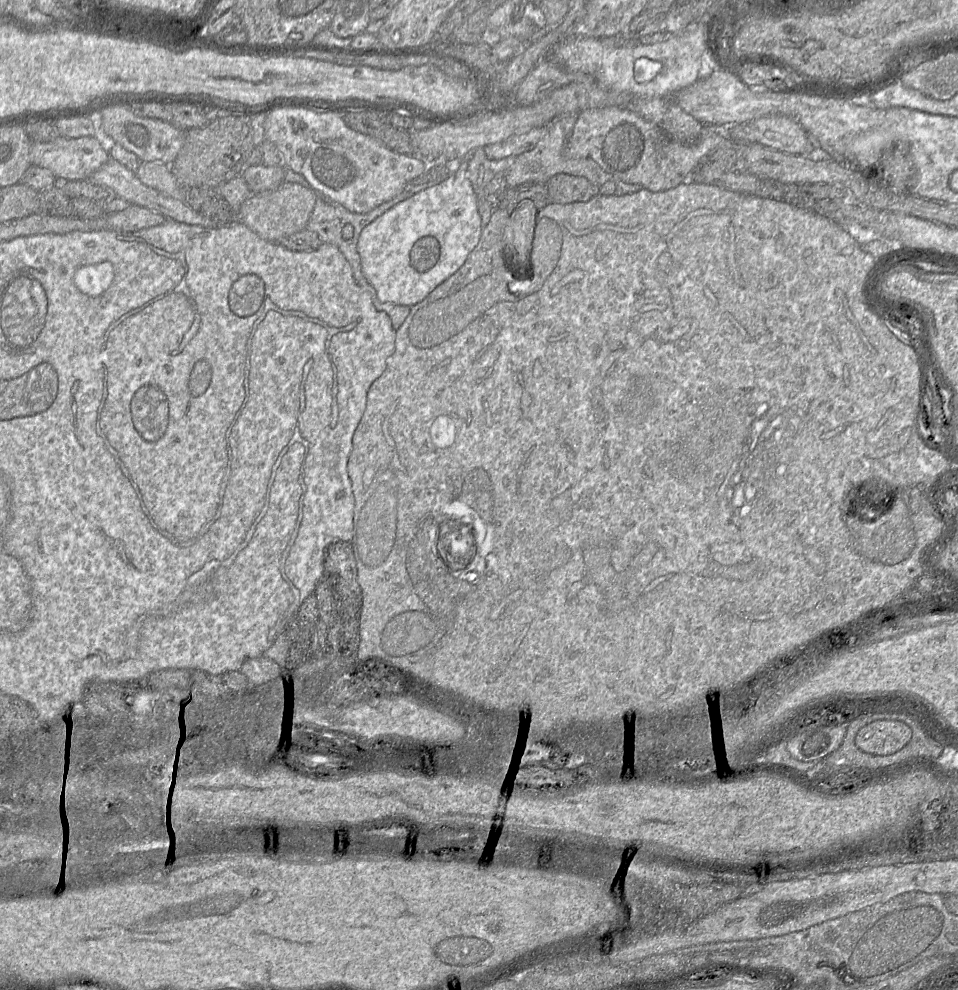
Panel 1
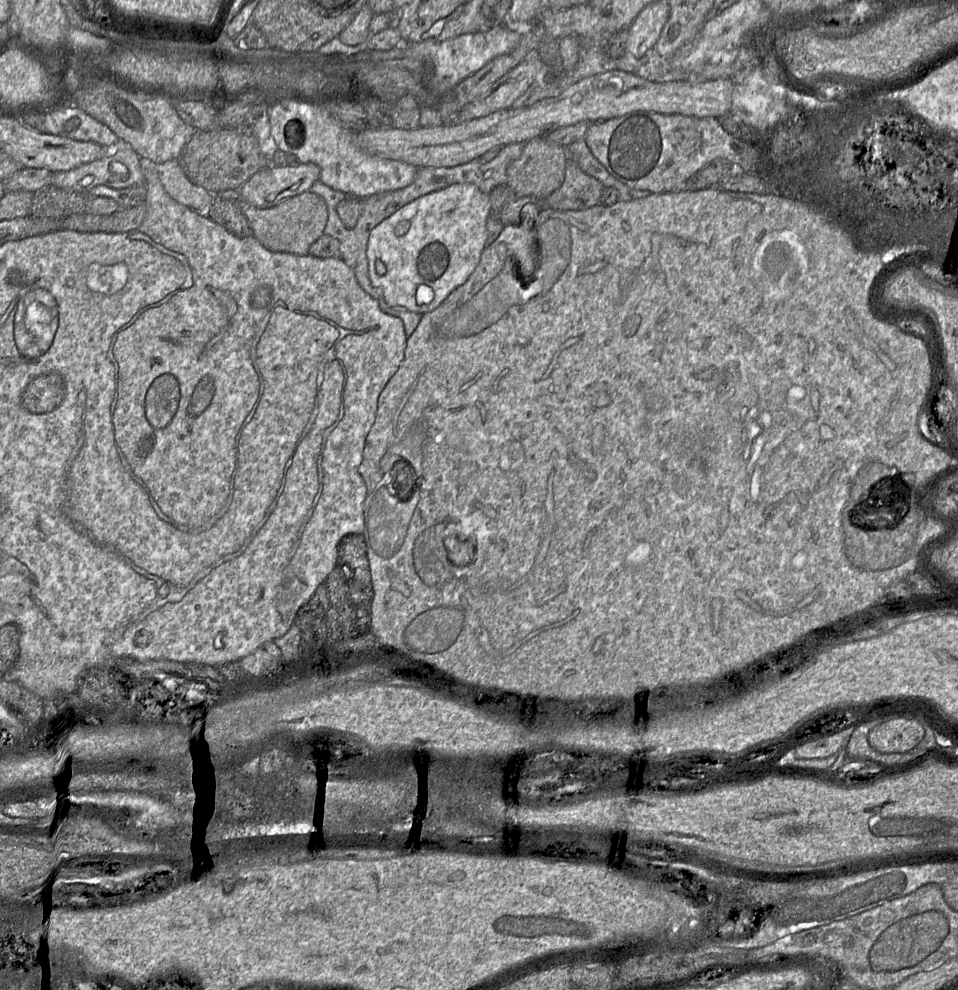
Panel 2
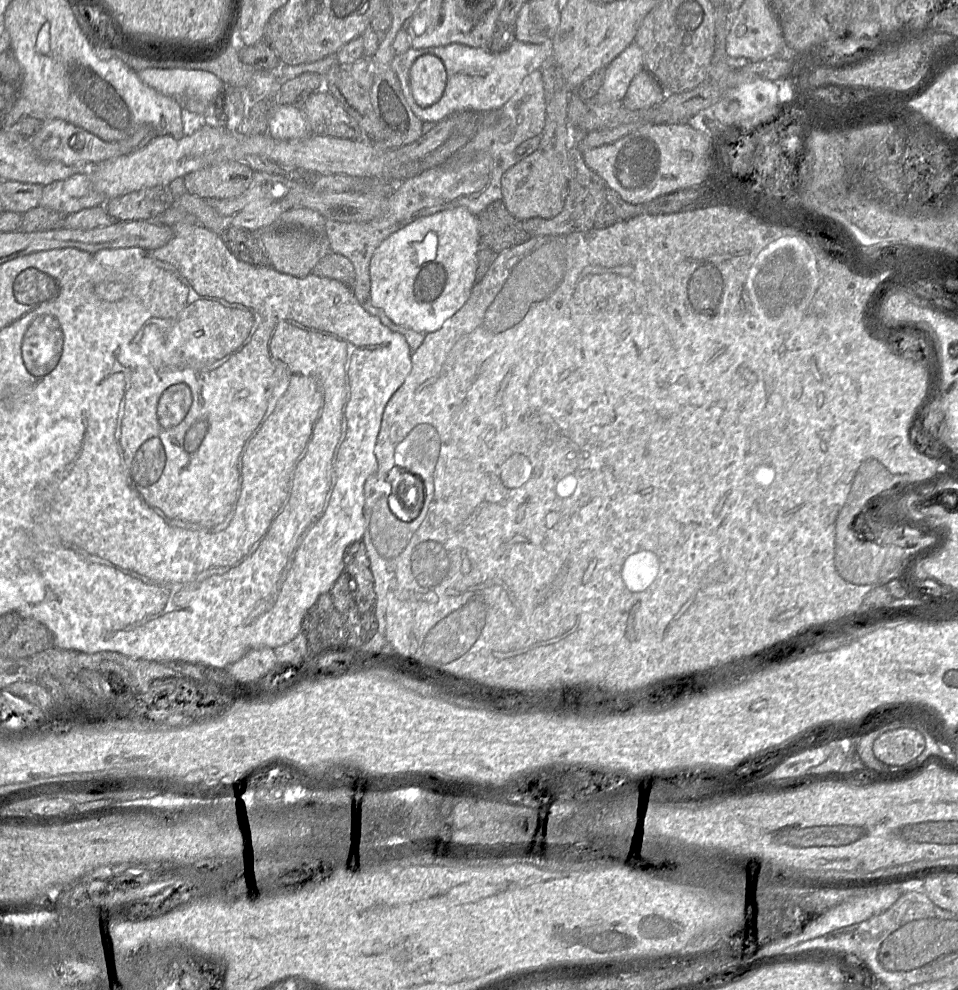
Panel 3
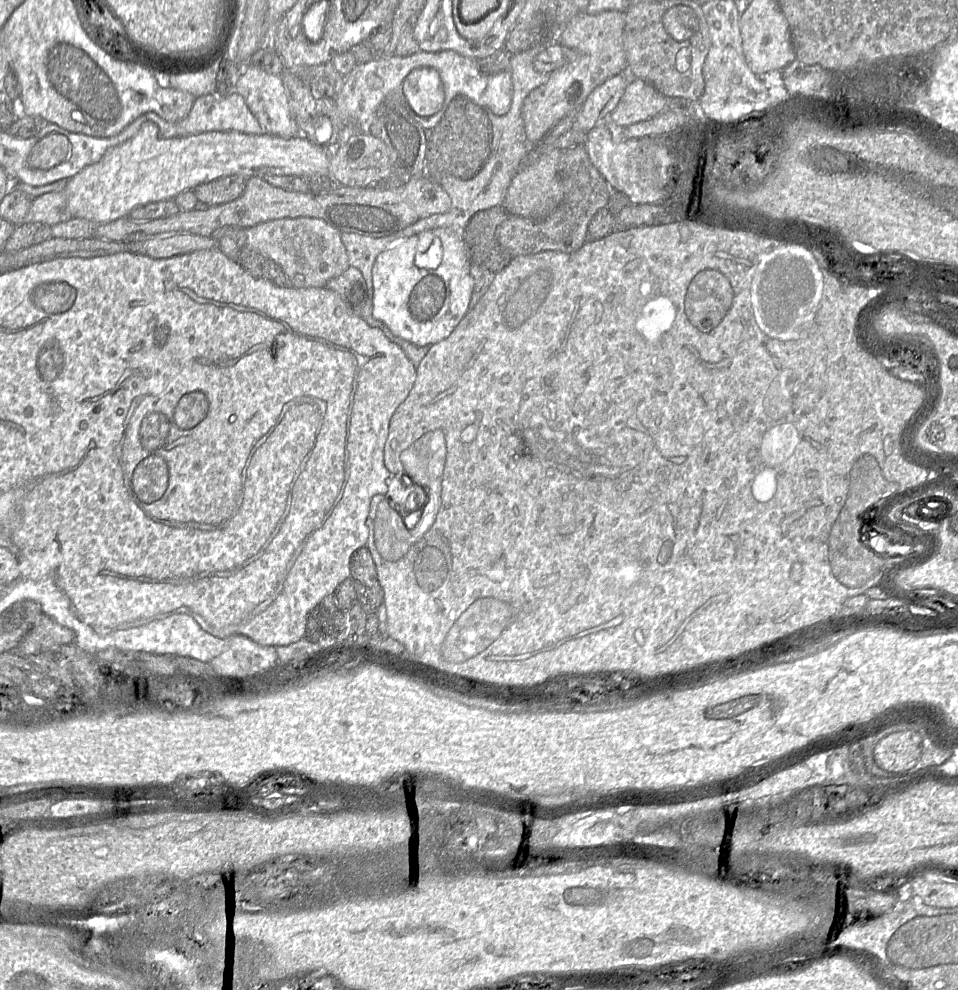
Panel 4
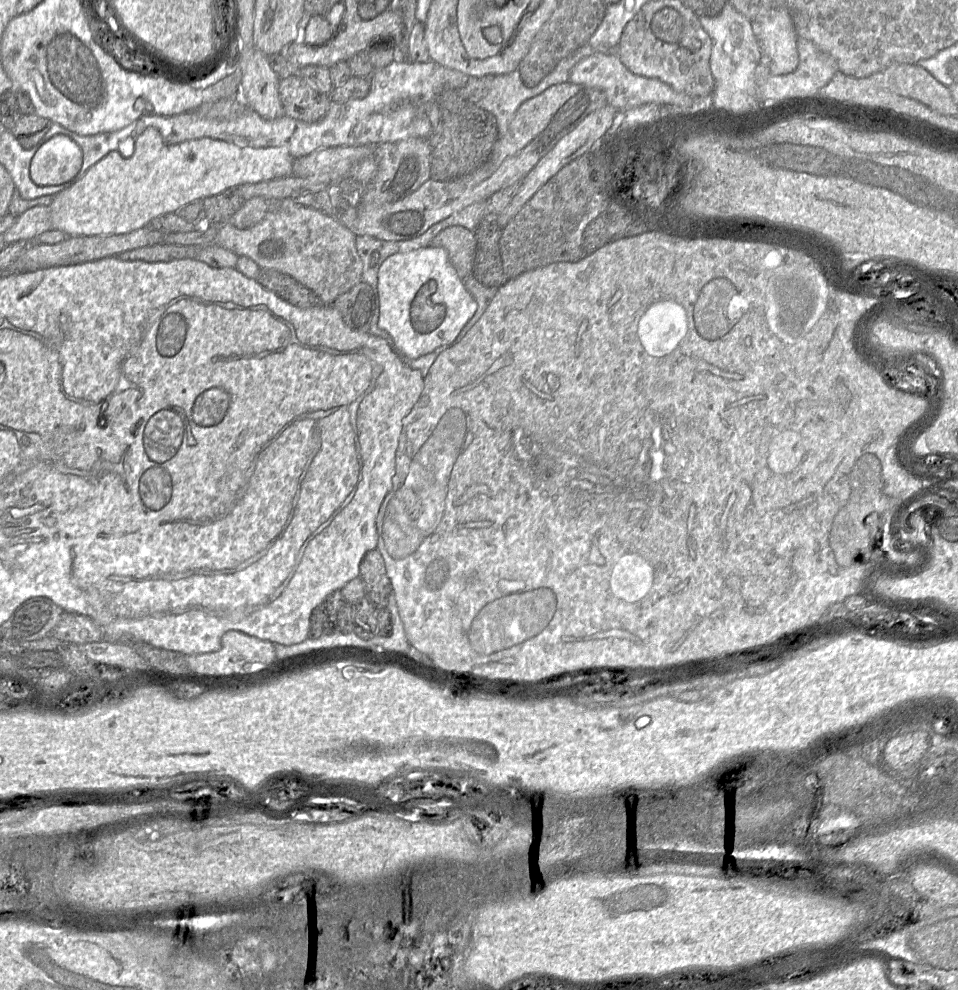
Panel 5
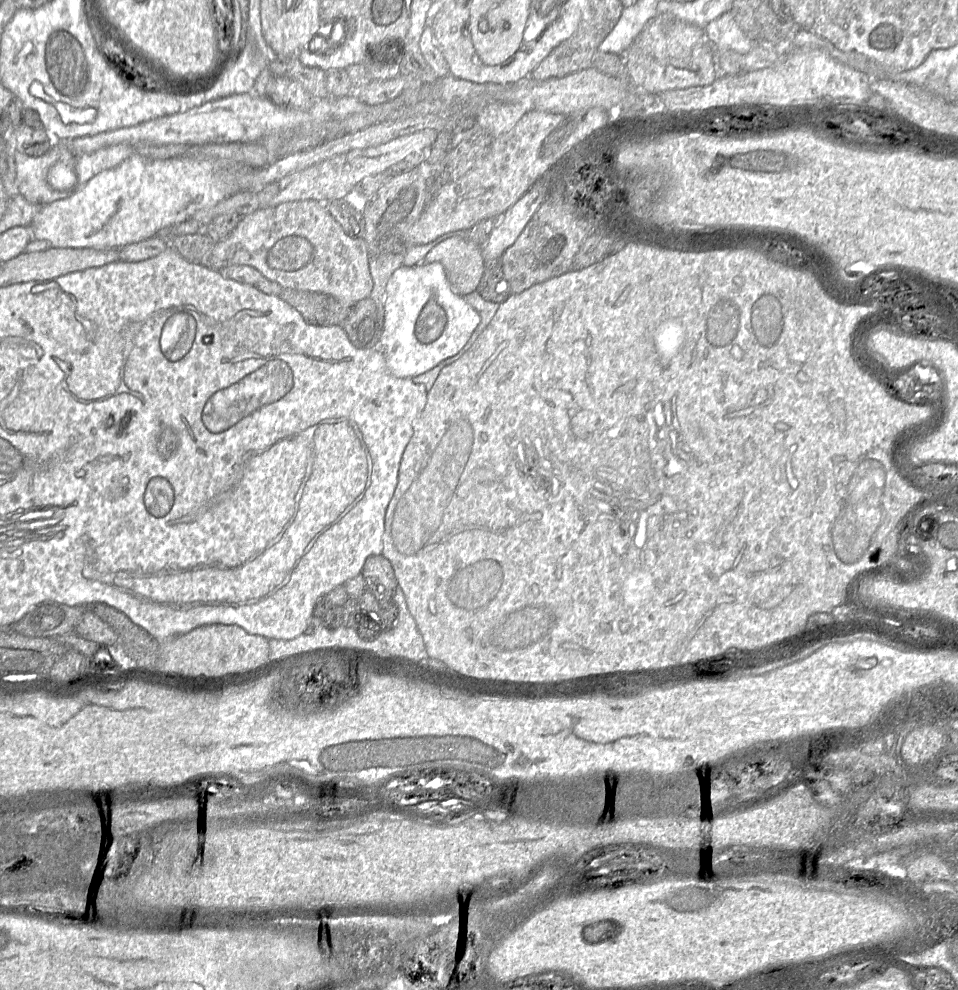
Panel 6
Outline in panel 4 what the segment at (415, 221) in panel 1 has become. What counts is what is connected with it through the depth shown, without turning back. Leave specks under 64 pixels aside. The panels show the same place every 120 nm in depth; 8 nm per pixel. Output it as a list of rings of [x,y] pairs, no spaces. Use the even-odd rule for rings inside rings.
[[[440,228],[436,230],[425,231],[407,239],[404,239],[398,245],[381,252],[374,262],[372,268],[372,280],[374,286],[372,313],[375,319],[385,323],[395,336],[409,341],[417,346],[433,345],[437,342],[444,340],[453,332],[459,322],[471,309],[471,299],[474,289],[474,281],[470,274],[470,266],[471,260],[468,255],[467,246],[464,241],[464,238],[460,233],[456,231]]]

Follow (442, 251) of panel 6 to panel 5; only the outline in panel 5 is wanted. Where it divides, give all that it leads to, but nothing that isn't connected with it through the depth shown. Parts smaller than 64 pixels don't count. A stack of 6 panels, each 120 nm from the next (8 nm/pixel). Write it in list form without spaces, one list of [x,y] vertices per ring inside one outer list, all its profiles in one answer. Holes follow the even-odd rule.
[[[460,226],[449,227],[439,233],[429,247],[445,249],[450,263],[462,280],[472,274],[476,253],[474,231]]]

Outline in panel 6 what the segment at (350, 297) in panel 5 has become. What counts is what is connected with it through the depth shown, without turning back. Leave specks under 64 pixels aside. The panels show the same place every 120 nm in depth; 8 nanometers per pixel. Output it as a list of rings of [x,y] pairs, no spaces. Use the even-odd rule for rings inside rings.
[[[367,297],[359,300],[350,307],[350,312],[342,324],[349,341],[357,348],[372,349],[379,348],[379,340],[382,335],[384,324],[384,310],[380,311],[379,306]]]

